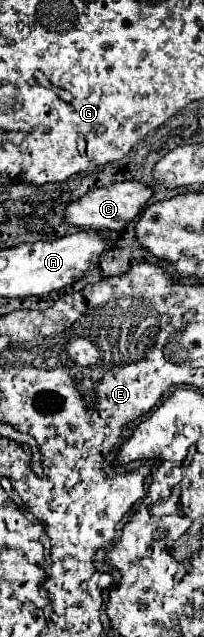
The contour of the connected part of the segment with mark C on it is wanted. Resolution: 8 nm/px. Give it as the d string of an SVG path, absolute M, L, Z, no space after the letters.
M139 182L111 184L107 188L91 190L85 196L81 196L79 200L67 204L63 218L67 224L79 226L83 230L121 230L121 228L125 228L125 224L129 220L133 220L139 214L141 206L149 200L151 194L153 194L153 190L147 188L145 184L139 184Z

